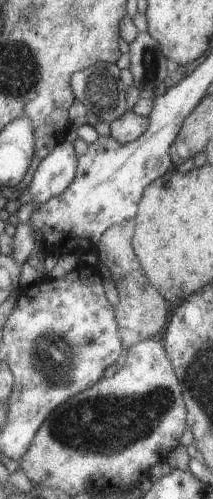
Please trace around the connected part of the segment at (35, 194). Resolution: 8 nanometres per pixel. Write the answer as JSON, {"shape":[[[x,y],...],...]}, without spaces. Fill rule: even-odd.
{"shape":[[[61,141],[37,166],[31,184],[19,198],[20,207],[30,201],[47,202],[61,194],[76,176],[78,155],[73,143]]]}

